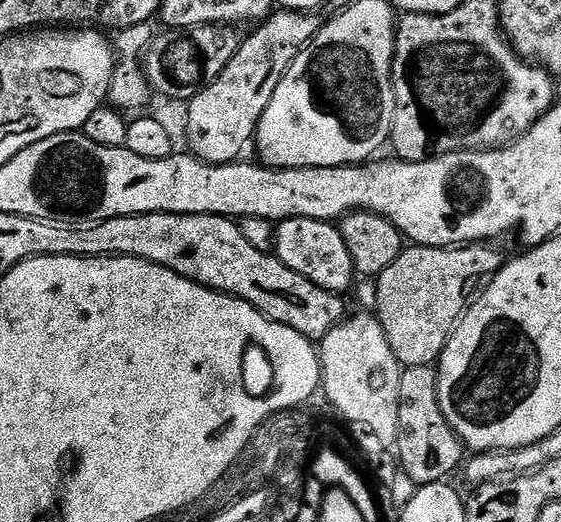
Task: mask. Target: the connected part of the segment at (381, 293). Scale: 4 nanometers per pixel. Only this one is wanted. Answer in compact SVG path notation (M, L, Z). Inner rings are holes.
M473 242L466 246L417 246L409 245L386 268L386 272L376 275L374 281L377 288L377 306L374 313L382 324L382 332L386 332L386 340L390 340L390 352L399 360L401 367L432 366L439 363L440 354L446 348L450 336L464 316L469 305L468 289L479 278L487 279L503 268L506 255L499 250L499 245L486 242Z

